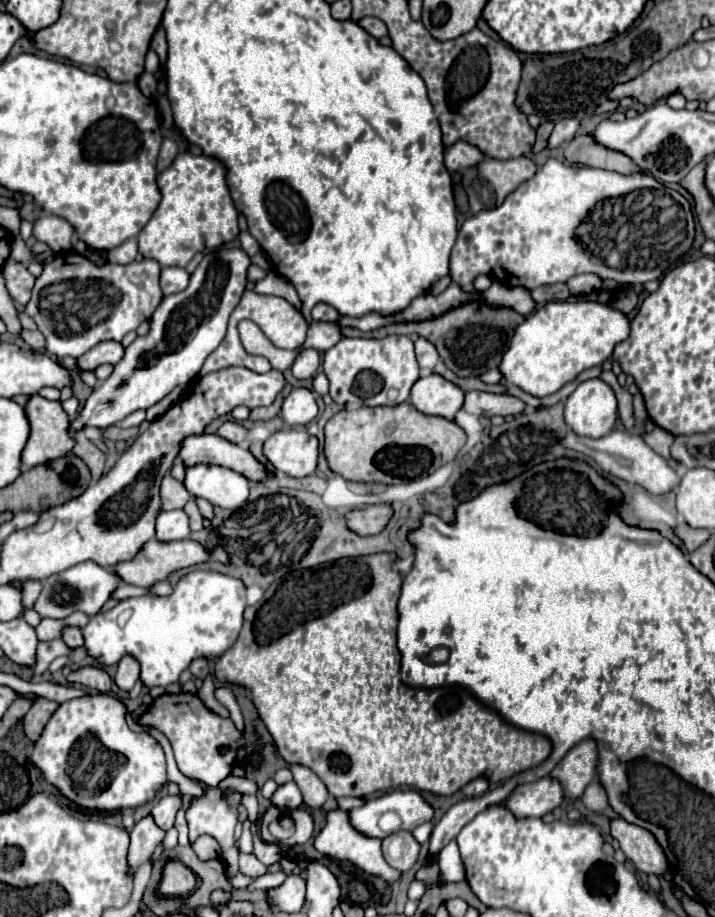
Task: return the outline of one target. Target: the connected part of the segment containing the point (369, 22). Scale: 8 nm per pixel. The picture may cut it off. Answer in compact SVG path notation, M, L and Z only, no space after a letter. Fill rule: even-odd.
M367 16L367 18L361 18L357 20L357 24L367 32L371 34L373 38L381 38L381 36L387 36L387 26L379 20L379 18L373 18L373 16Z

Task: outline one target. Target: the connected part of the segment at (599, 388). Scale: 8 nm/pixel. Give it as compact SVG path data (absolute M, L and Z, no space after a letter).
M599 378L581 382L565 402L565 424L579 436L605 436L615 426L615 420L615 394Z

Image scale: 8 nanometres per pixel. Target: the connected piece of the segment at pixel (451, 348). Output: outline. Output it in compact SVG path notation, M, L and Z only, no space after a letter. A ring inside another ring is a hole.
M471 300L463 306L447 310L443 316L423 320L423 322L407 322L407 324L395 324L387 326L385 334L419 334L427 338L439 352L439 356L447 362L447 366L457 376L479 376L481 372L489 368L497 368L503 352L507 350L507 344L513 336L513 330L517 324L521 324L525 316L517 314L513 308L493 308L485 302ZM479 308L481 308L481 322L479 322Z

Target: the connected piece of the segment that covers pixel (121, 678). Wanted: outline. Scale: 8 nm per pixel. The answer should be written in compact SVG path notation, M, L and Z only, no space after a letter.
M125 656L117 666L117 674L115 674L113 682L121 690L129 692L137 680L139 680L139 664L135 664L135 660L131 660L131 656Z

